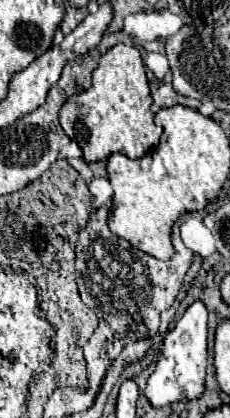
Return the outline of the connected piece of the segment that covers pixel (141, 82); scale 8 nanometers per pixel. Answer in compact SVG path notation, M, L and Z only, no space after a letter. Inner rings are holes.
M116 44L100 58L98 66L92 70L92 86L88 90L72 94L64 102L64 106L60 108L60 124L64 132L80 144L86 162L108 158L114 152L122 152L130 158L138 158L138 156L144 156L150 148L154 148L160 138L160 134L156 134L156 124L154 124L154 114L150 112L150 104L152 104L152 96L148 88L146 68L142 64L138 48Z

